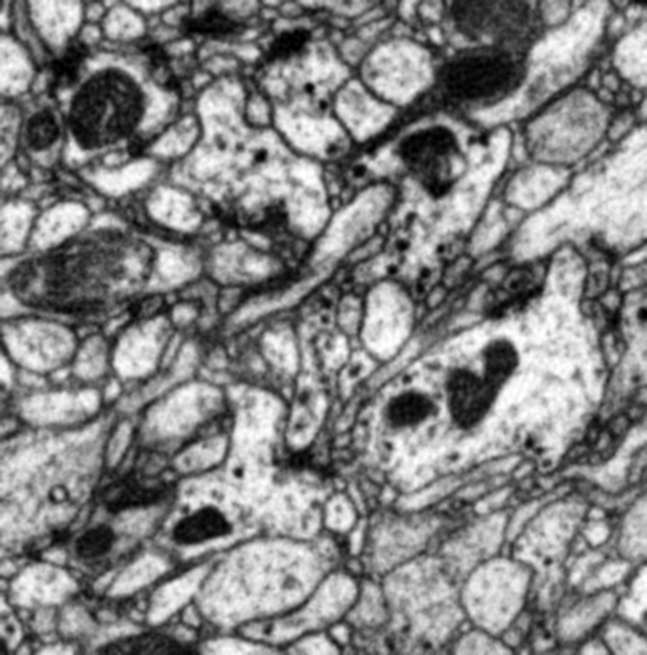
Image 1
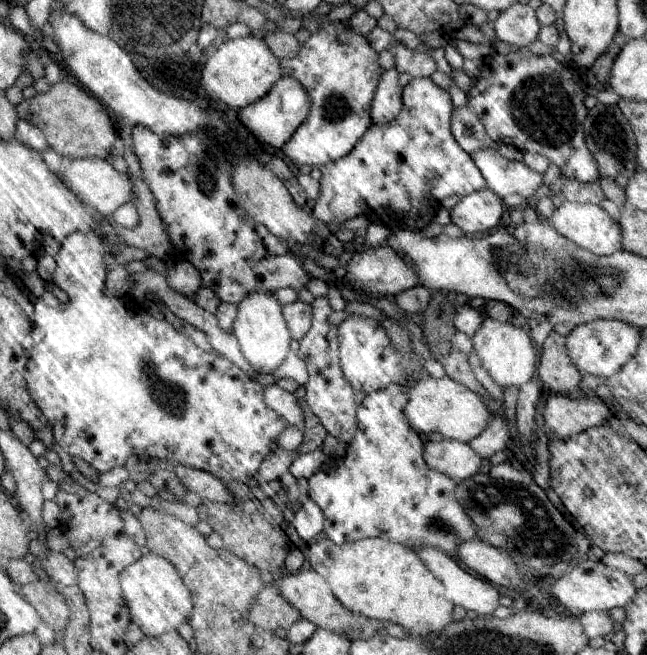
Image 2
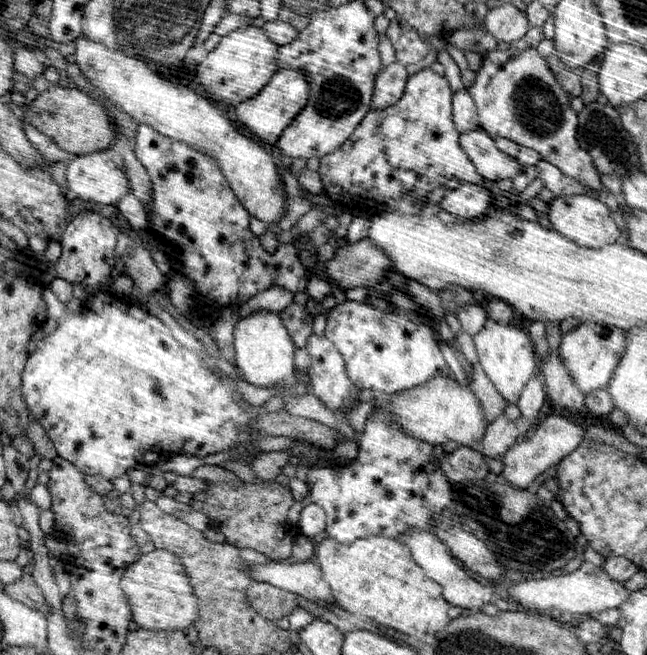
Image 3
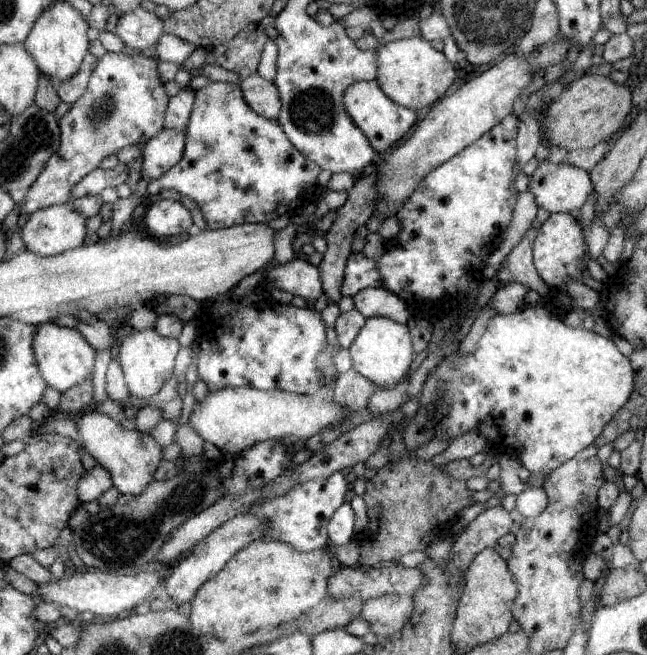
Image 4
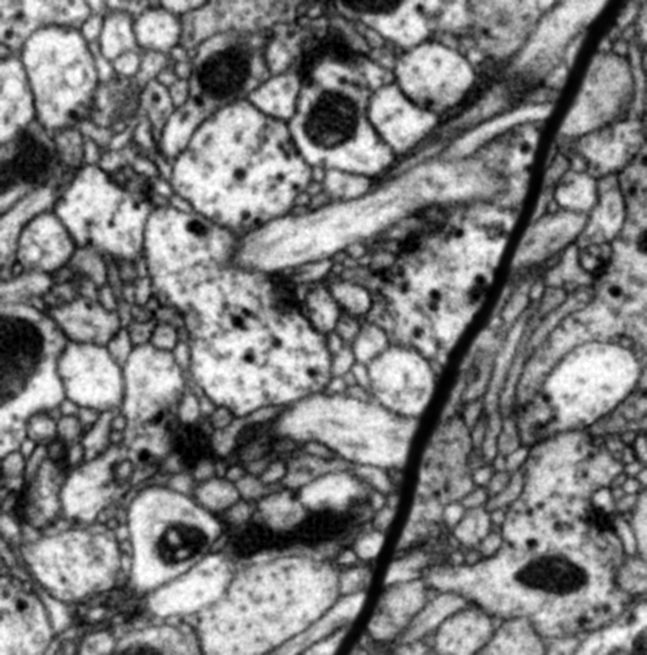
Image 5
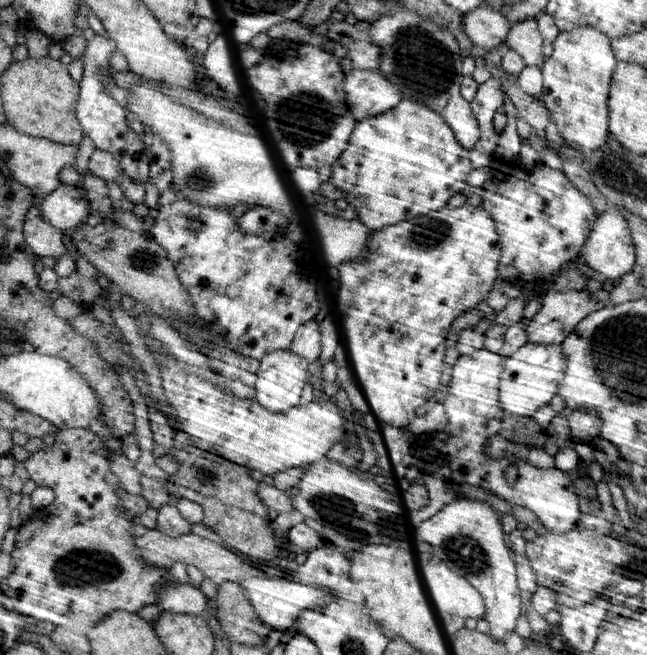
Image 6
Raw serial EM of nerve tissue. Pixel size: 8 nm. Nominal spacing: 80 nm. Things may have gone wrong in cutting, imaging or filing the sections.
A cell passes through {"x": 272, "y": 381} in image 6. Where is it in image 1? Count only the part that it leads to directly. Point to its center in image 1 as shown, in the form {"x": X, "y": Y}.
{"x": 388, "y": 312}

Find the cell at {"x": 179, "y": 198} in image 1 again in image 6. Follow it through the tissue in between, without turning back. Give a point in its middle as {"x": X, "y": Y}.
{"x": 389, "y": 323}

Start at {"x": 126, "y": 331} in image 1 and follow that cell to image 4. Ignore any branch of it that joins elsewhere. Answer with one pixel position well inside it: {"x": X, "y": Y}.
{"x": 146, "y": 359}

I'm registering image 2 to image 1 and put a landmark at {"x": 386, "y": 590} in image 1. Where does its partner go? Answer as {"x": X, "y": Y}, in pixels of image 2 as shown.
{"x": 260, "y": 590}

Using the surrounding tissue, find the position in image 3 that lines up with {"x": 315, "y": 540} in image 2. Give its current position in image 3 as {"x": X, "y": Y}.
{"x": 319, "y": 535}

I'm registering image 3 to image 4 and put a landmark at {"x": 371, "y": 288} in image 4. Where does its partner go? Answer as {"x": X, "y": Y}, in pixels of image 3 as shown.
{"x": 272, "y": 288}

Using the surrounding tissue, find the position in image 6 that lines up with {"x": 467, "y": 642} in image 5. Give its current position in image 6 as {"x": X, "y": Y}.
{"x": 180, "y": 640}

